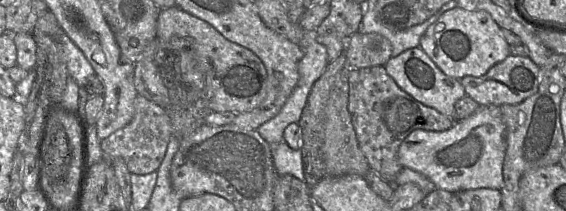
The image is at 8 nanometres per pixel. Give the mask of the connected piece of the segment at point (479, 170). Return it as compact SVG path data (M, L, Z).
M480 105L472 115L455 121L446 131L418 129L411 132L398 149L398 160L403 168L423 174L438 189L452 193L479 188L501 190L504 185L505 152L505 125L501 106Z

